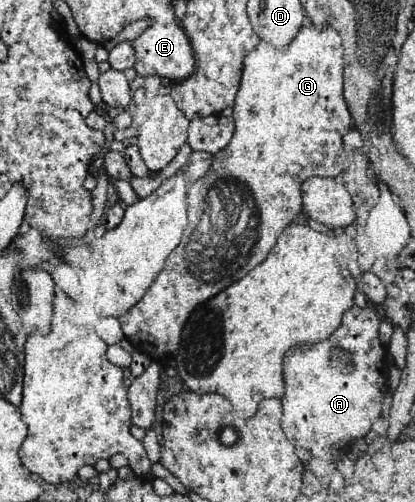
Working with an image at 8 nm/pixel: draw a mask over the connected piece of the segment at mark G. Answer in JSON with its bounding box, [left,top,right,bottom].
[119,25,353,361]

